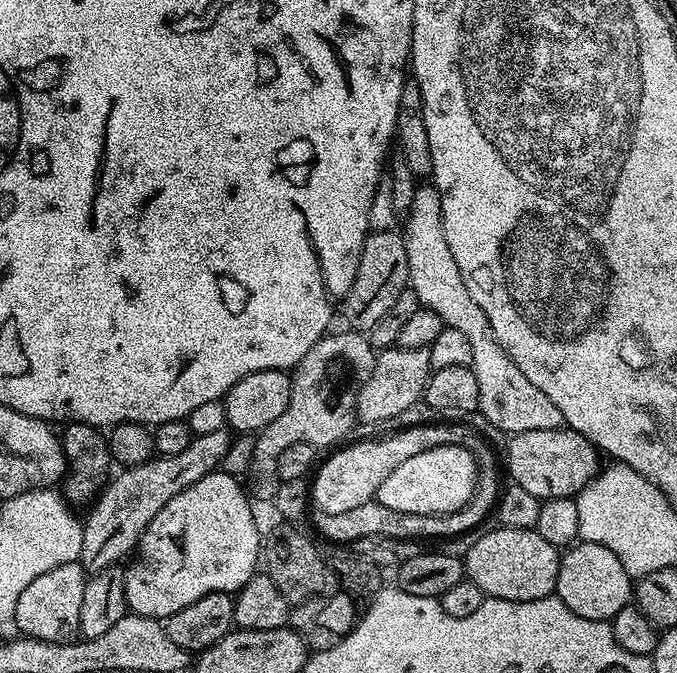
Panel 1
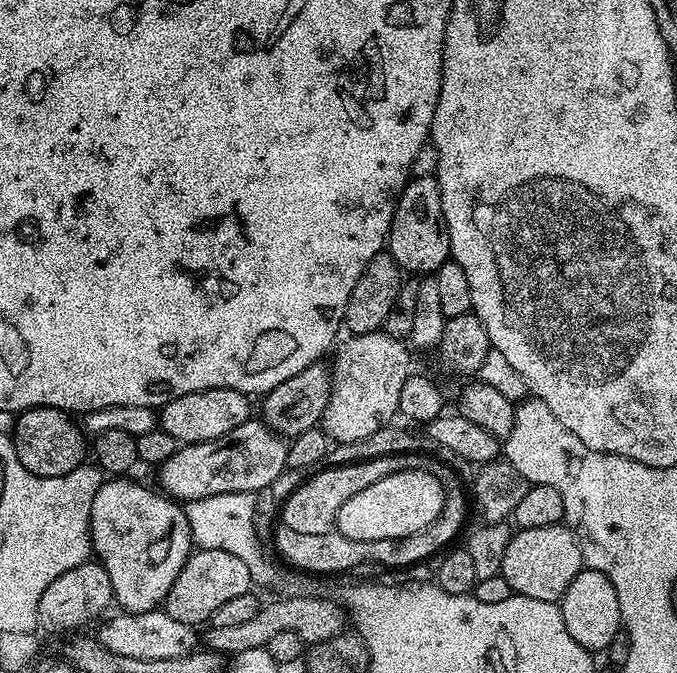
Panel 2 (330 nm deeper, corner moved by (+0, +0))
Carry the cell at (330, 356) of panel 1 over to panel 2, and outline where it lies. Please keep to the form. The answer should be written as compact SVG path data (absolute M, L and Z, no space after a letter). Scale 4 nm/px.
M382 330L361 336L349 335L347 339L335 349L336 361L330 364L332 389L322 421L324 431L336 444L358 442L358 438L366 438L366 434L385 427L391 421L388 419L397 415L402 386L410 375L410 348L405 341L396 340Z

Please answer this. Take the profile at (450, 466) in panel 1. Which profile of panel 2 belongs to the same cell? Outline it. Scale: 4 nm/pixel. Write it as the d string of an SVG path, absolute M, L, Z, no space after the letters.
M403 468L346 498L338 510L335 531L355 540L397 540L430 526L442 514L443 505L444 487L438 477L420 468Z

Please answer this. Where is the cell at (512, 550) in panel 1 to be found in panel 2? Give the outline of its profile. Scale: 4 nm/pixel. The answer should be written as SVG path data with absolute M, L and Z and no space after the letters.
M559 523L554 526L519 529L513 535L510 546L506 546L506 558L502 558L500 575L506 578L506 582L510 582L515 595L538 598L542 602L554 604L564 597L566 586L570 586L570 582L574 582L574 578L584 567L584 551L580 548L580 540L575 531L563 523Z

